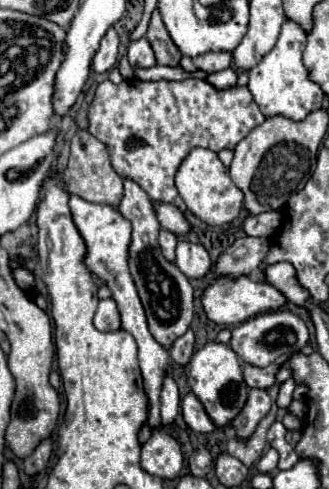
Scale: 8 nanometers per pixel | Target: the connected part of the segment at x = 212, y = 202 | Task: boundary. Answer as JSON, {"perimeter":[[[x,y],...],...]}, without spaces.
{"perimeter":[[[193,148],[185,160],[181,162],[177,176],[175,176],[175,186],[187,204],[189,212],[193,212],[199,220],[219,226],[235,220],[243,208],[243,190],[235,186],[235,182],[229,176],[229,170],[223,166],[223,162],[217,158],[213,150],[207,148]]]}

